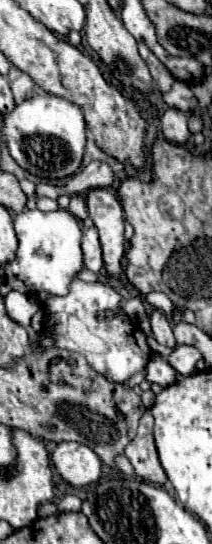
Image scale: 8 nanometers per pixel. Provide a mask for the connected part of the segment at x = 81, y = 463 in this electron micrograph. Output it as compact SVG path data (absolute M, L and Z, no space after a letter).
M61 442L57 444L51 460L57 472L73 486L87 486L99 480L101 476L101 458L79 442Z

